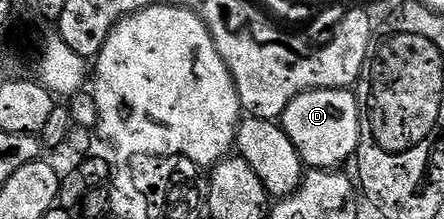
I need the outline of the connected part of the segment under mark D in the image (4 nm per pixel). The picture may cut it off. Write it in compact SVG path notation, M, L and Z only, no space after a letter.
M330 87L300 94L304 100L296 100L296 104L290 102L292 112L282 113L282 125L289 142L296 147L296 153L309 169L339 169L339 164L355 157L361 145L362 113L355 91Z

